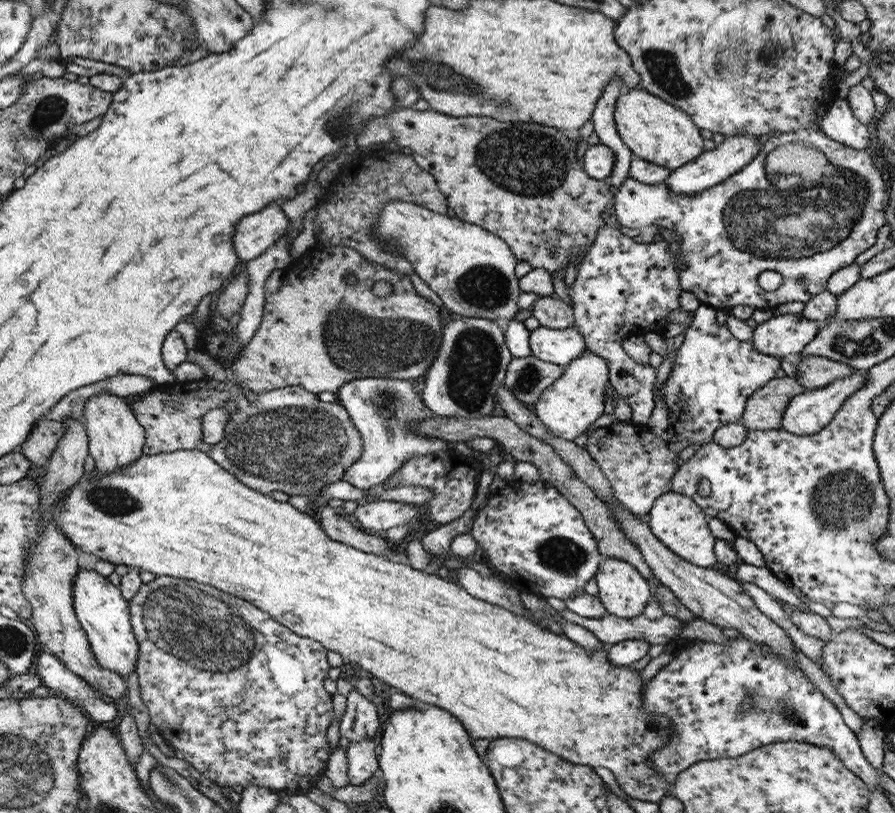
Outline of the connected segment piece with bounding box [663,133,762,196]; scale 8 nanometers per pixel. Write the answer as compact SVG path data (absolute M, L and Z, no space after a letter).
M734 135L727 136L724 141L717 143L712 150L704 151L696 159L680 166L677 170L672 171L669 178L663 183L666 184L674 194L695 194L706 190L723 182L726 178L732 177L735 172L740 171L760 152L762 144L760 137L756 135Z

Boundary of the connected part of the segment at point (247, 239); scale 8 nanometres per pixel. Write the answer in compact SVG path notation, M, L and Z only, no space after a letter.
M268 203L260 212L250 214L236 226L236 246L239 257L245 261L263 256L268 249L287 234L290 220L284 214L281 203Z

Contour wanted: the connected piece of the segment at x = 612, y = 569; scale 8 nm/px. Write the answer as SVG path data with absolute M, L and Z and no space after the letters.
M603 558L595 576L598 598L608 615L634 618L642 615L652 595L647 580L632 564L618 558Z

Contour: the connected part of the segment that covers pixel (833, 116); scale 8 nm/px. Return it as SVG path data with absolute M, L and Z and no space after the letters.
M836 97L833 104L826 108L821 129L826 136L846 146L856 150L871 150L874 132L858 121L847 99Z

